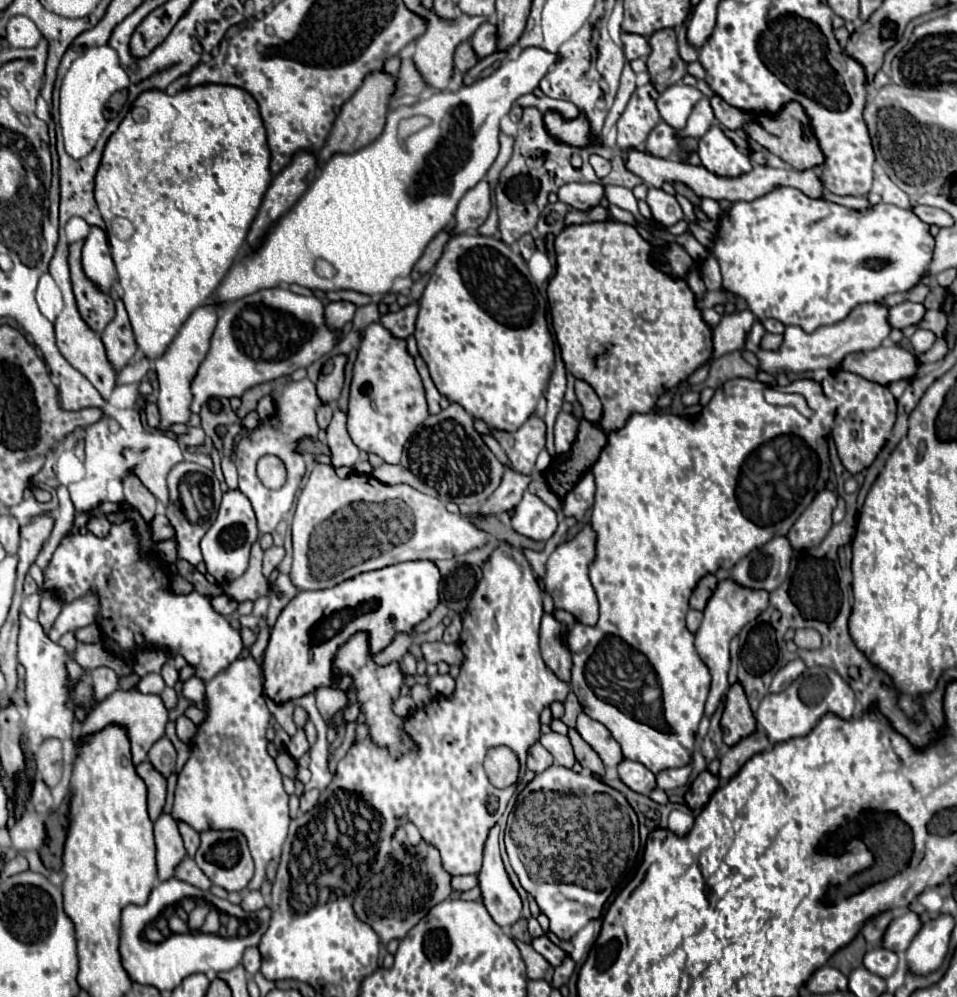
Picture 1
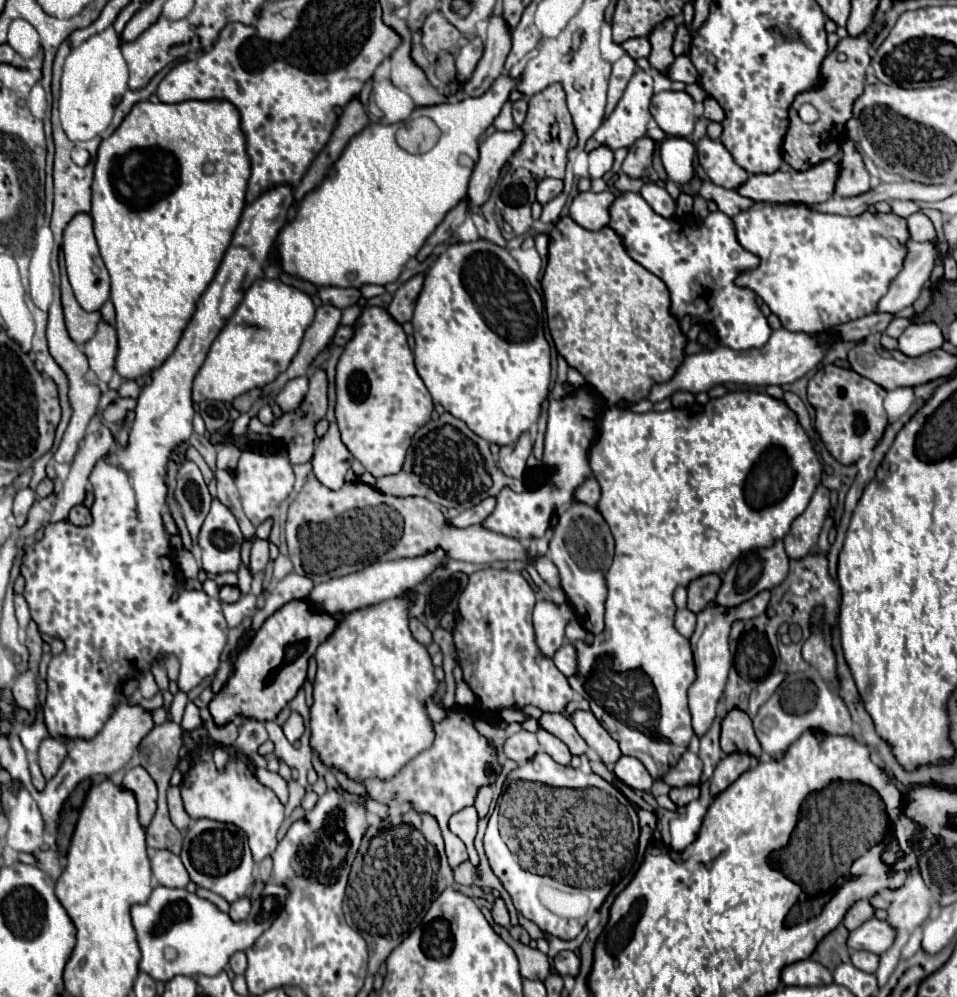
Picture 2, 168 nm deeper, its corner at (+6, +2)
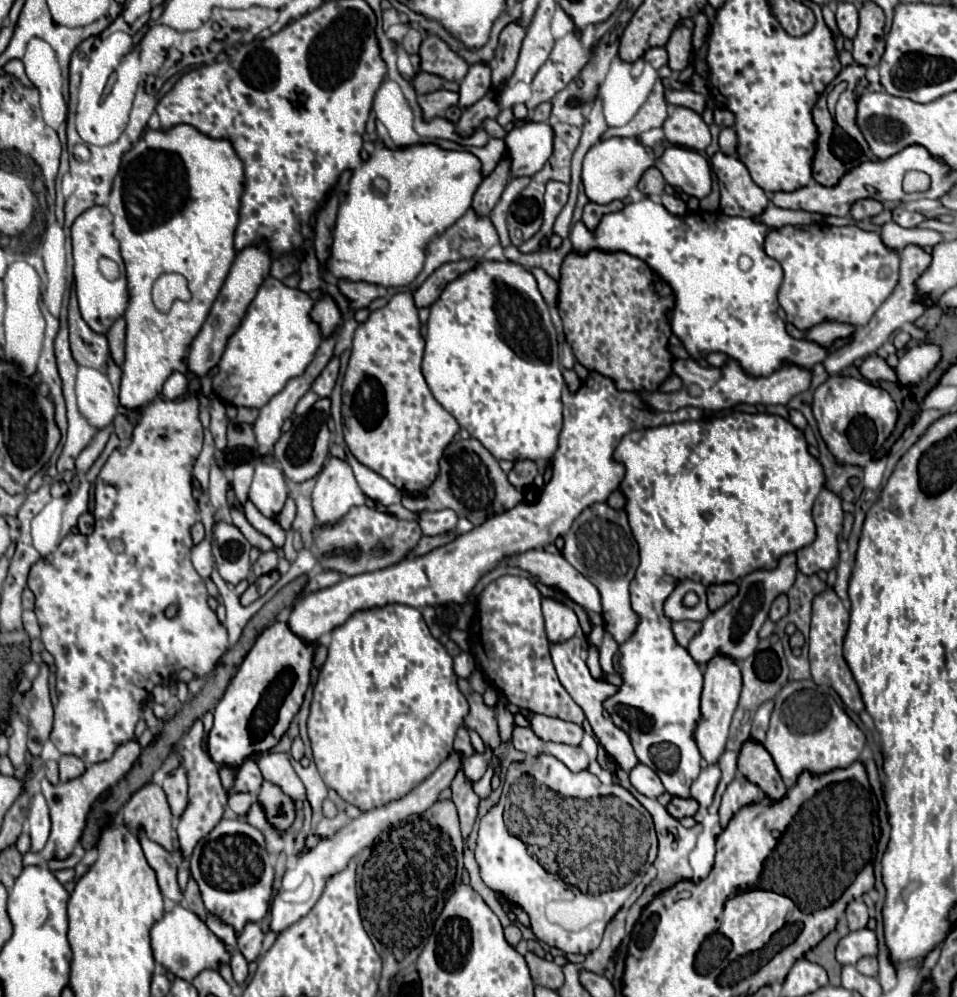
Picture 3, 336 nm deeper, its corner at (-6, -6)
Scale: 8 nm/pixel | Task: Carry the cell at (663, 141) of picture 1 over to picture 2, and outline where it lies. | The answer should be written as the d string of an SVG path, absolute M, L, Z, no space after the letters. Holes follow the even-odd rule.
M650 137L638 139L634 145L628 147L628 155L622 163L622 171L630 177L642 177L642 173L652 167L654 147L656 143Z

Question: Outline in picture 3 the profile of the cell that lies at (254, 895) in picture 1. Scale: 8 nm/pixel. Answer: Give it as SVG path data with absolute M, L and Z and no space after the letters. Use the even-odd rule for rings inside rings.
M258 923L246 925L244 927L244 933L238 937L238 949L246 957L248 963L250 961L256 961L260 957L262 939L264 939L264 933L262 933L262 929L260 929Z

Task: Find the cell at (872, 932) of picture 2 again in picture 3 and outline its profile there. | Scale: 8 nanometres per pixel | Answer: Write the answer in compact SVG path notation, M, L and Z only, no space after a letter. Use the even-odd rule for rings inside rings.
M872 929L850 931L836 945L836 961L840 965L854 965L860 957L876 955L876 953L878 953L878 941Z

